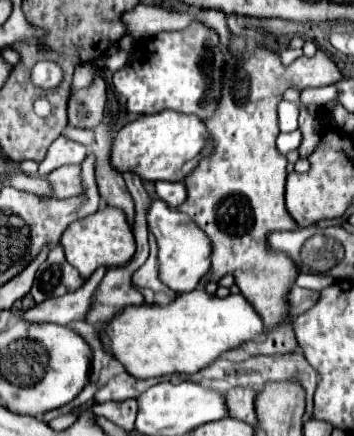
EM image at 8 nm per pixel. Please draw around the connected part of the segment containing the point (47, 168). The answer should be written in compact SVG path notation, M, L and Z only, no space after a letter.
M59 137L51 143L47 157L41 161L39 165L39 175L45 177L51 171L55 171L57 167L63 165L71 165L71 163L83 163L83 159L87 157L87 147L75 141L69 141L65 137Z

